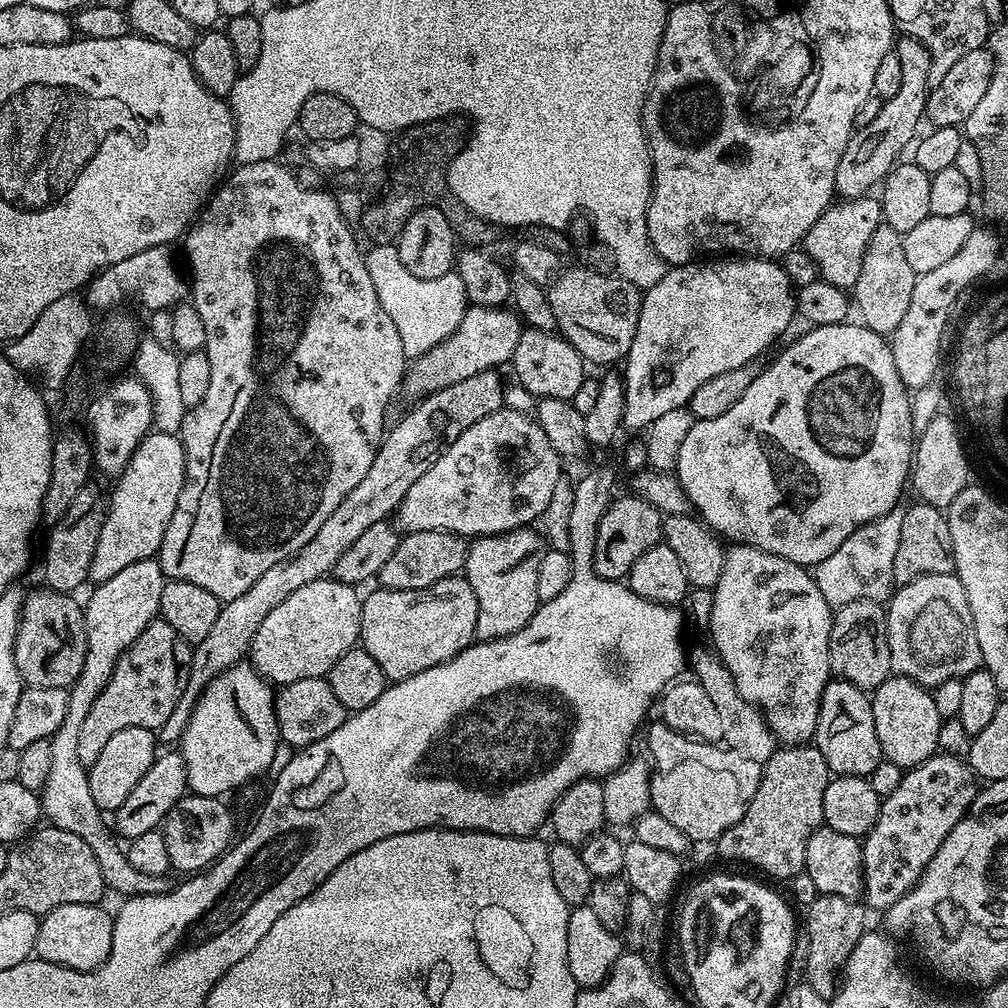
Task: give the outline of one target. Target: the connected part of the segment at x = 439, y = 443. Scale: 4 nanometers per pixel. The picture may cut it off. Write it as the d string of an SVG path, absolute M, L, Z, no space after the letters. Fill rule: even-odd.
M496 370L474 374L462 382L455 382L452 386L423 397L417 403L420 404L417 408L410 409L393 428L391 425L387 429L370 470L366 470L366 478L362 478L362 482L358 482L358 486L354 486L354 490L350 490L350 494L338 502L338 510L334 510L334 514L322 522L318 534L314 534L314 538L310 538L302 550L278 566L270 566L270 570L263 572L262 578L258 578L250 590L238 594L238 598L221 603L218 619L214 621L210 634L206 634L206 638L202 638L202 642L193 647L186 690L182 690L178 706L170 710L170 718L166 718L164 725L158 729L161 745L172 746L180 741L190 722L190 714L206 686L218 678L218 674L241 663L249 655L254 634L258 634L258 626L262 626L266 614L270 614L274 606L290 598L294 590L306 586L306 582L325 579L340 555L354 546L354 542L358 542L358 538L362 538L362 534L366 534L374 522L389 519L399 509L406 490L410 490L410 486L414 486L414 482L418 482L418 478L430 470L433 462L452 445L453 440L474 426L474 422L486 418L486 414L494 414L504 407L506 384L500 381L499 374Z

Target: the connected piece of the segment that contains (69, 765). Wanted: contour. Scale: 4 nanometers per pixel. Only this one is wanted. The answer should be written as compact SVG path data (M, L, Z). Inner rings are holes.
M159 559L139 560L134 566L126 566L114 578L106 578L106 582L95 585L91 590L92 597L83 605L84 625L86 626L86 662L82 666L82 674L72 683L68 693L68 709L62 726L52 735L50 746L50 778L46 778L44 787L39 793L42 816L51 827L70 830L70 834L78 834L90 850L98 858L98 866L102 870L105 889L121 892L121 897L149 896L169 891L169 881L163 876L142 874L142 870L134 870L130 866L123 847L116 845L117 837L113 829L104 825L105 813L100 811L94 798L90 798L90 782L88 769L78 762L78 730L82 726L86 714L90 714L90 706L94 706L94 698L102 694L118 658L128 647L150 626L160 615L162 590L166 577L160 569Z

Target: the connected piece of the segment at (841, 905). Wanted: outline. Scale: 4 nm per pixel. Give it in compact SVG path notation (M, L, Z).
M817 896L814 902L806 906L808 917L802 920L802 932L808 935L808 957L804 960L806 983L822 998L831 1001L835 996L837 987L842 979L844 967L852 957L854 946L863 938L866 931L864 925L863 903L838 898L837 896Z

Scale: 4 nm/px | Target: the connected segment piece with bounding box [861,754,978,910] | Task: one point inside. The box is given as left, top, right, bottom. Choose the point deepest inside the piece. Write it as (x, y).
(931, 799)

